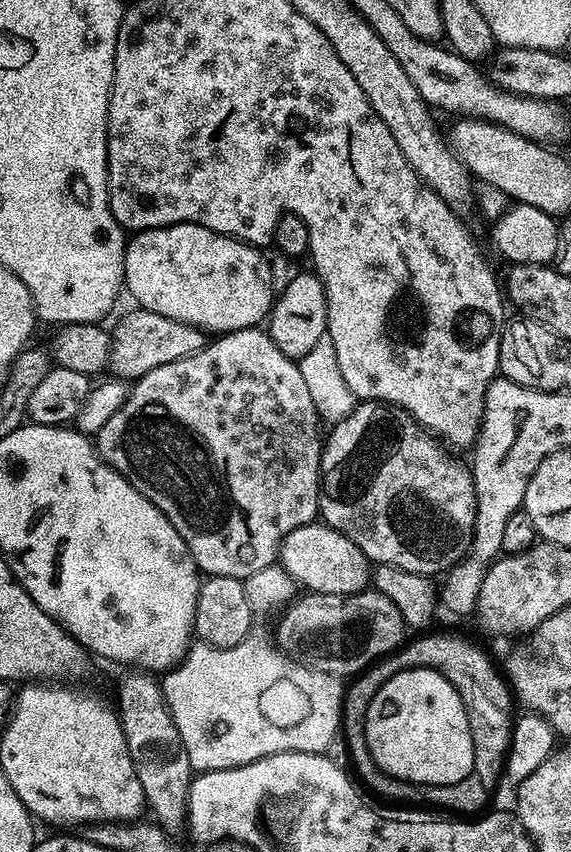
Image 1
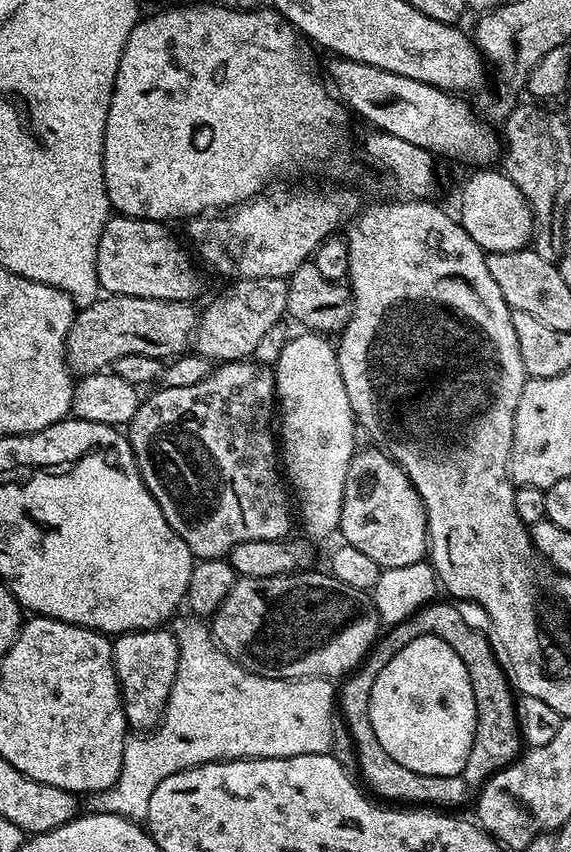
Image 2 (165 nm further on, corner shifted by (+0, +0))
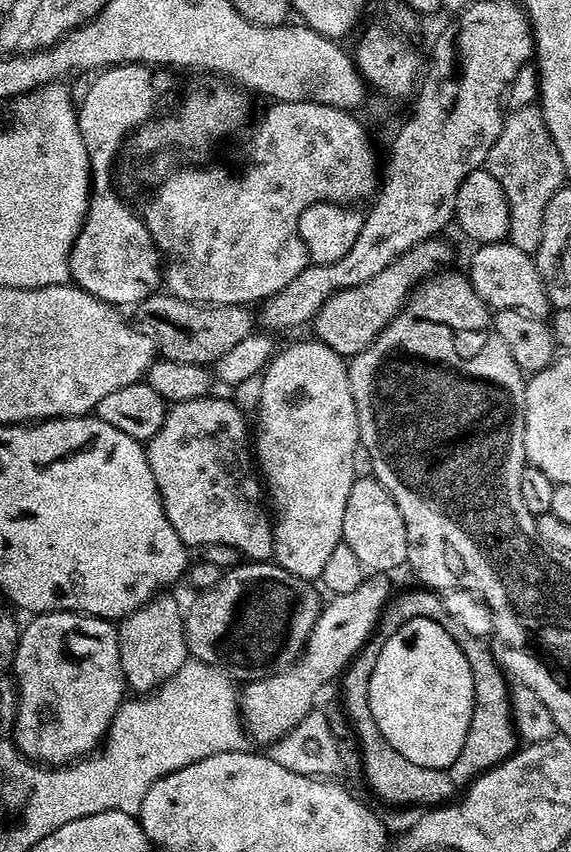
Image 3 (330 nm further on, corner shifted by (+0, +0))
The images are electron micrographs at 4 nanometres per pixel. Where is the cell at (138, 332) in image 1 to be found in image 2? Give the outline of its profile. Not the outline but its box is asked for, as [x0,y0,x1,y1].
[194,278,288,362]

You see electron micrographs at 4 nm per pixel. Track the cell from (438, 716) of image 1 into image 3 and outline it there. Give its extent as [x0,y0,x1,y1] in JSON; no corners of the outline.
[370,614,474,770]

